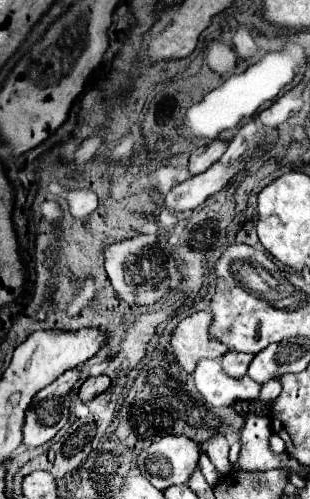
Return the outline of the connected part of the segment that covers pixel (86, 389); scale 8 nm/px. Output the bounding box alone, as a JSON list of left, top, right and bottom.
[77,376,111,402]

